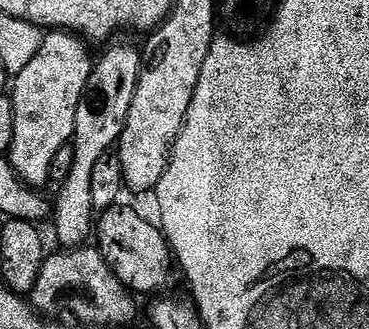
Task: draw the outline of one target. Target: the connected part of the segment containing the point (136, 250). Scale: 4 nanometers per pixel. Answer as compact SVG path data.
M118 206L100 213L95 220L95 247L130 293L161 294L168 289L165 287L175 273L175 261L169 243L165 241L165 234L160 227L154 221L152 224L147 217L140 216L135 209Z

